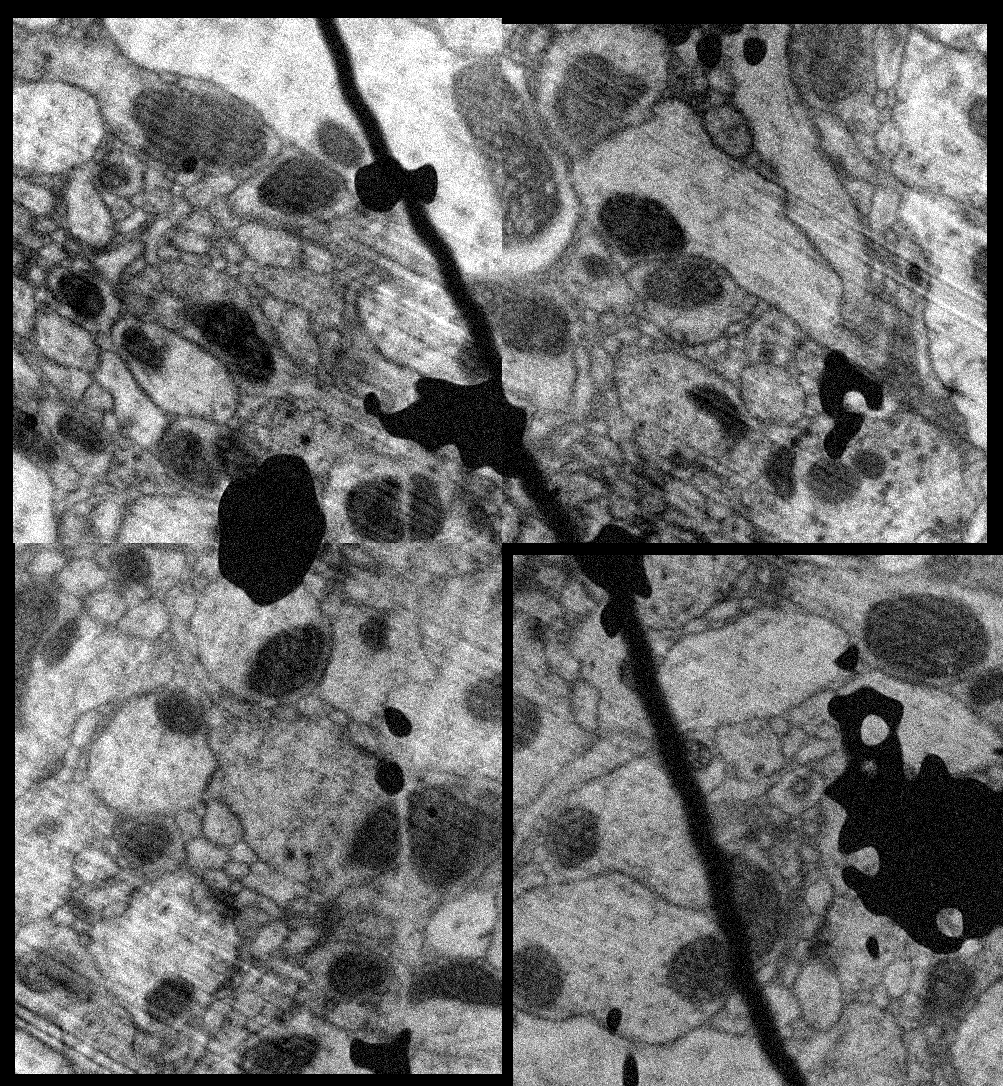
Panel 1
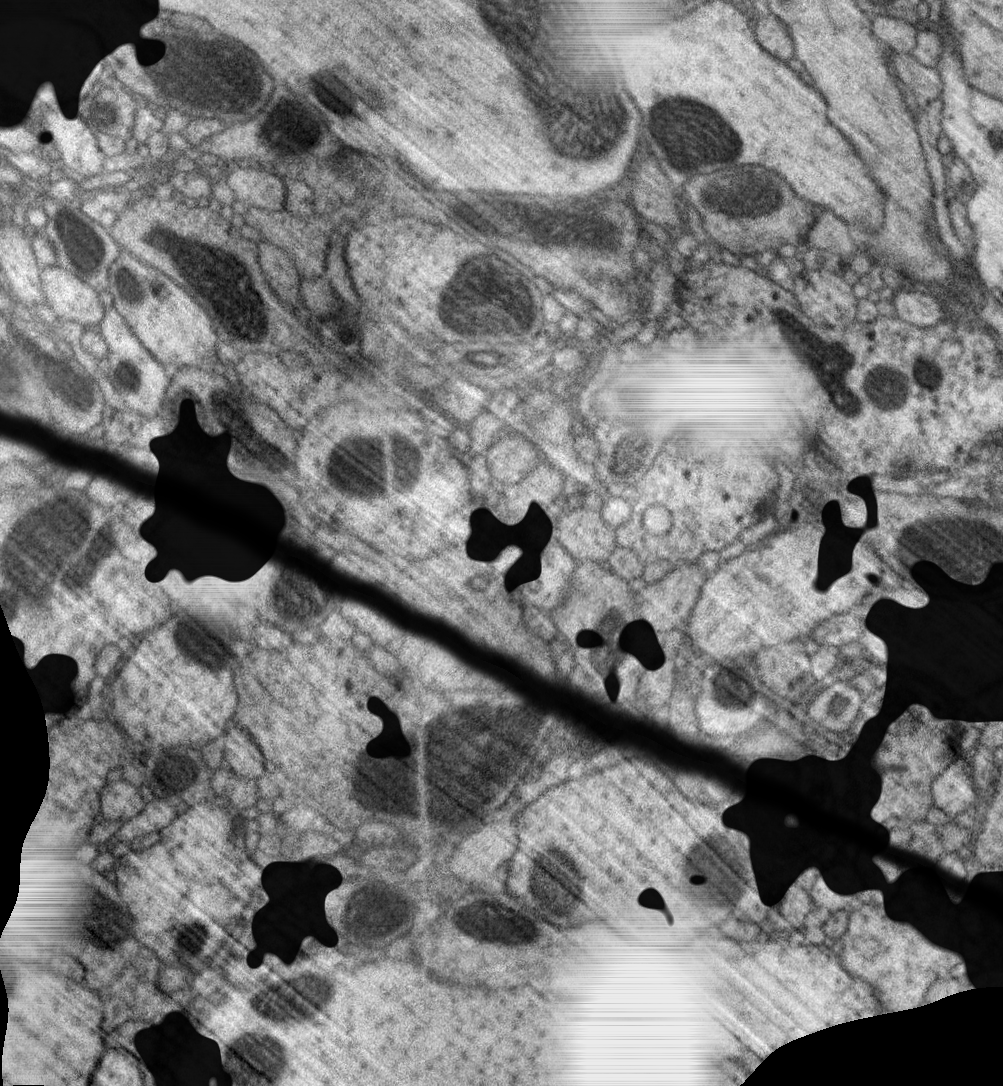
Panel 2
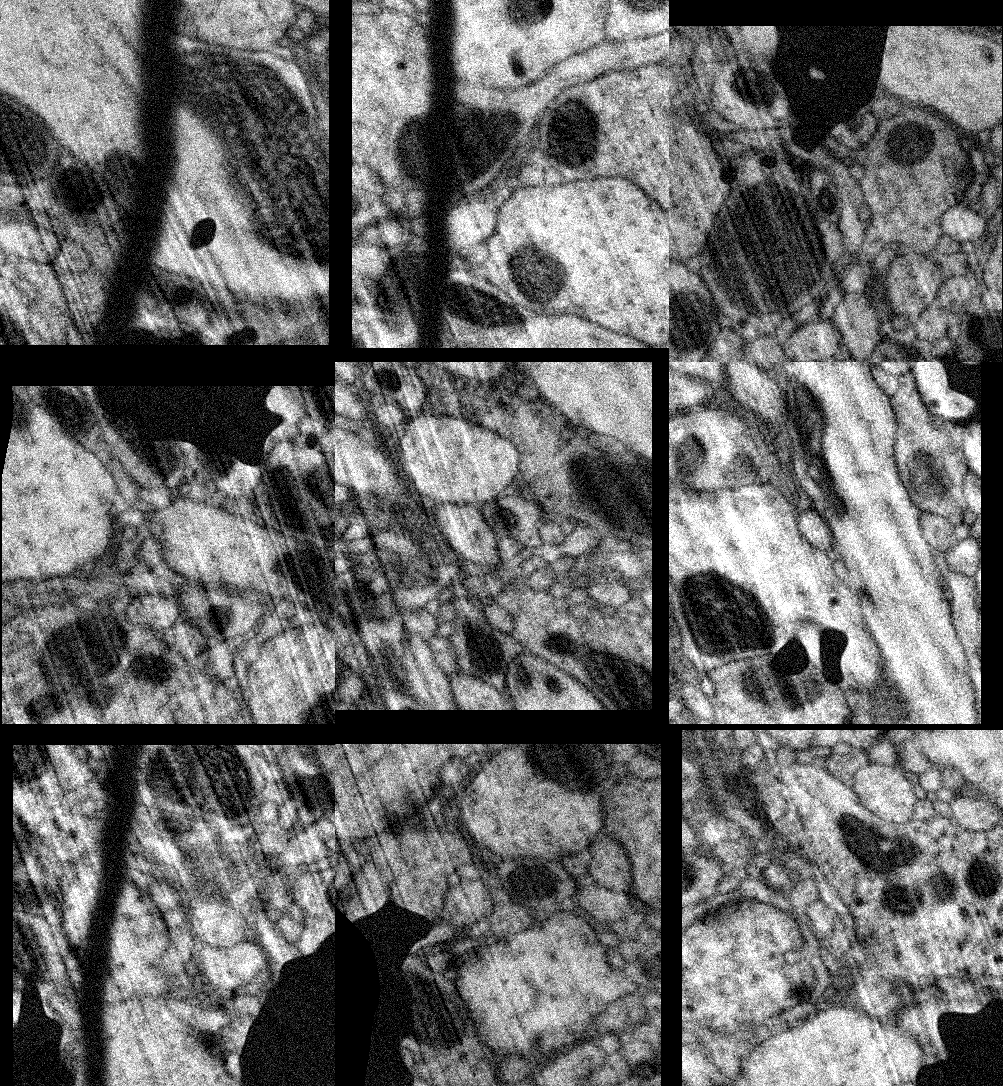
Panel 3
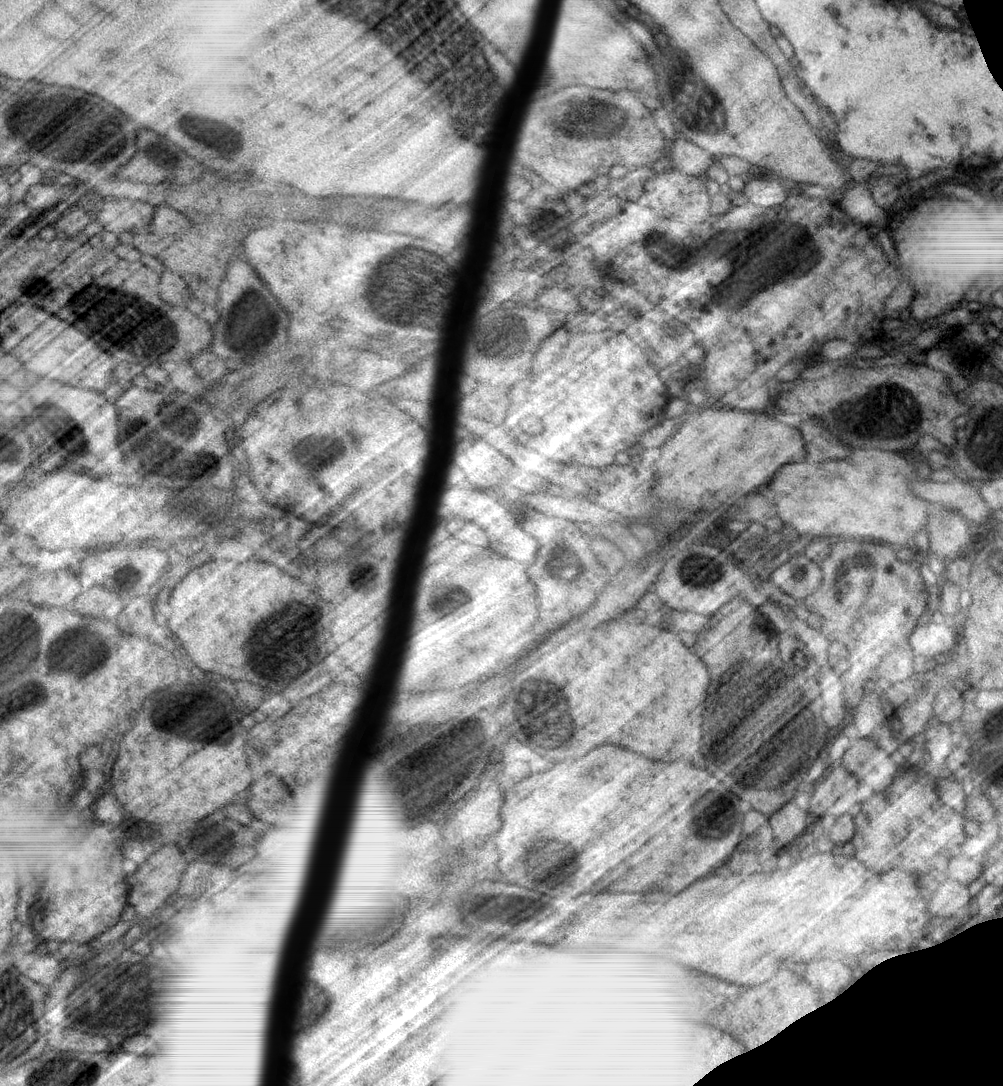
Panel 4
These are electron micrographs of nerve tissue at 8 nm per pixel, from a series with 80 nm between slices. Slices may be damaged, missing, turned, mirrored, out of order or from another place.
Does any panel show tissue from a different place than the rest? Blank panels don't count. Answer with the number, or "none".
none

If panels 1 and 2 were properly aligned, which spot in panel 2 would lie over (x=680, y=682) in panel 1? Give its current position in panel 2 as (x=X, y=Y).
(x=719, y=611)

